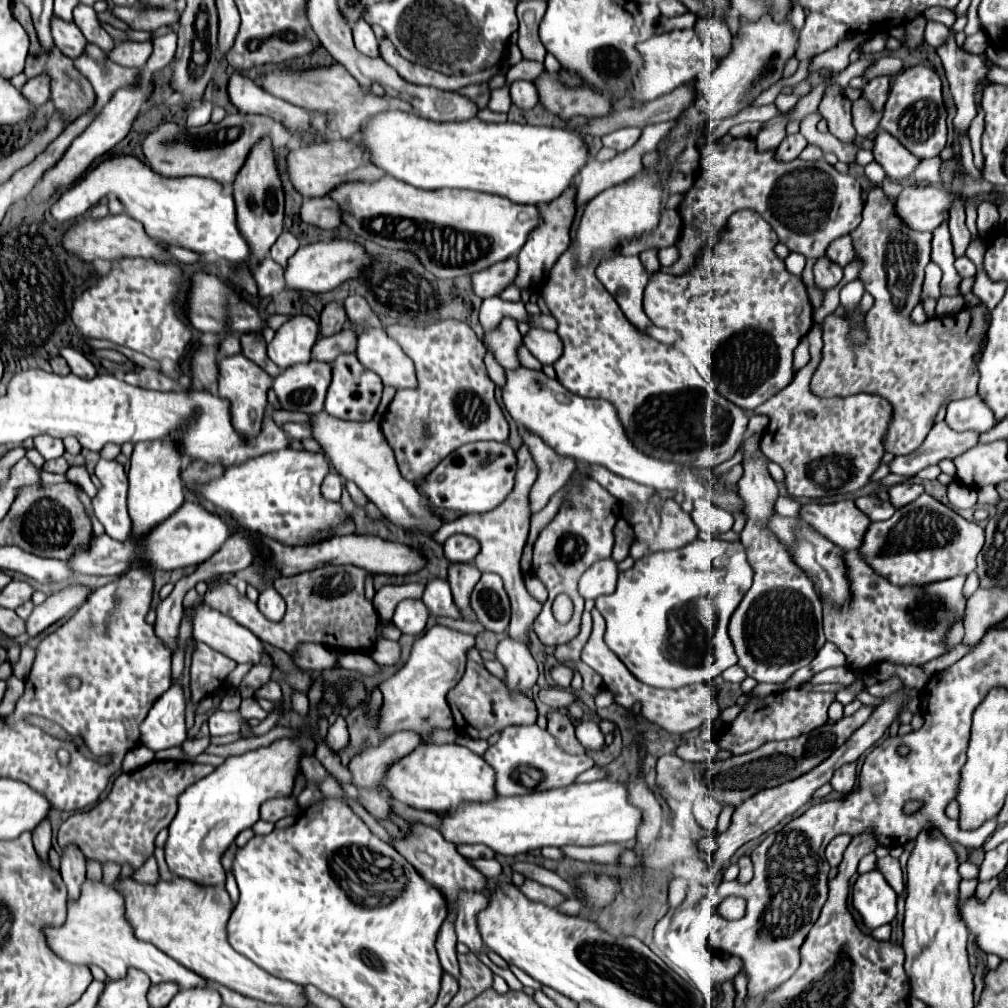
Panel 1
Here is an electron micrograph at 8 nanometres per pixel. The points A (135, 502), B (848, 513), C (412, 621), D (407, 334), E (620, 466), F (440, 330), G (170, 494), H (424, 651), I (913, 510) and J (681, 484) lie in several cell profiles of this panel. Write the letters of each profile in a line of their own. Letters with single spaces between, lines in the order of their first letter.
A G
B
C
D F
E J
H
I

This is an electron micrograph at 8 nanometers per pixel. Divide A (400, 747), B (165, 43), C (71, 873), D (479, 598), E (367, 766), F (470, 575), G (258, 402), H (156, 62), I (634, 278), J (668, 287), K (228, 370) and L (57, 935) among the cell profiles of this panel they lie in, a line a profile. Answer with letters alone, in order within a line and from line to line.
A E
B H
C
D
F
G K
I
J
L

